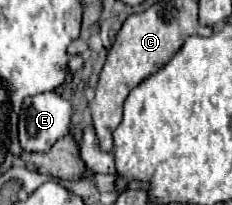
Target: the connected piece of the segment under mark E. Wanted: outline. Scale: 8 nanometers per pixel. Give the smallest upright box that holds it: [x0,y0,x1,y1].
[18,91,70,153]

